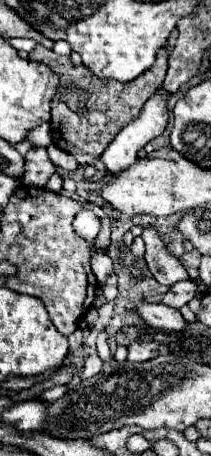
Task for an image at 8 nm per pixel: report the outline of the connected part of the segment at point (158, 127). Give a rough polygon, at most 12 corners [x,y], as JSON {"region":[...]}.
{"region":[[155,93],[141,115],[105,149],[113,175],[129,169],[167,127],[165,101]]}

